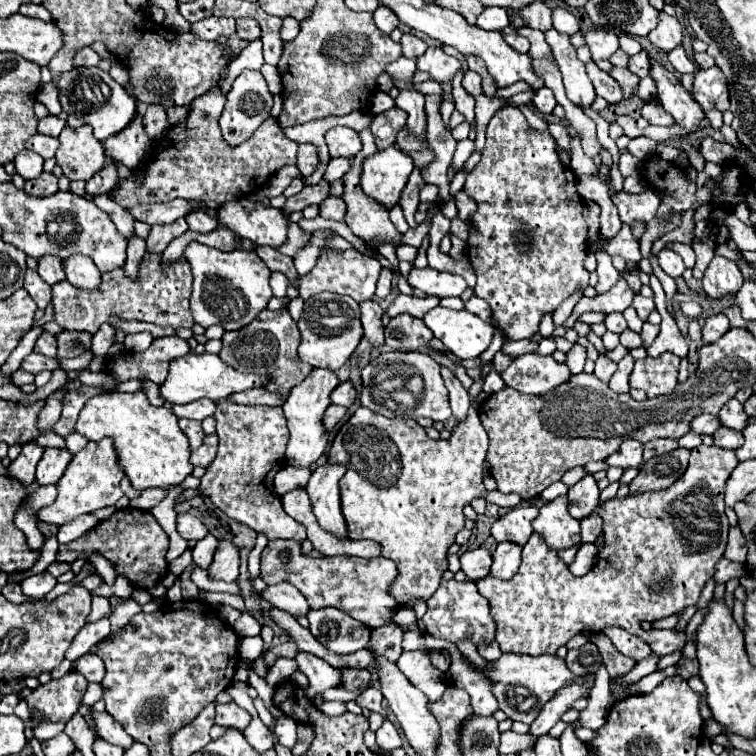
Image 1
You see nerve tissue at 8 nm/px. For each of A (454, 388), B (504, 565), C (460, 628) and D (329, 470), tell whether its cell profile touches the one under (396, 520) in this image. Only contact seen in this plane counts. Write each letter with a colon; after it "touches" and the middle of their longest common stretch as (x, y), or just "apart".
A: touches (466, 413)
B: apart
C: touches (435, 590)
D: touches (340, 495)

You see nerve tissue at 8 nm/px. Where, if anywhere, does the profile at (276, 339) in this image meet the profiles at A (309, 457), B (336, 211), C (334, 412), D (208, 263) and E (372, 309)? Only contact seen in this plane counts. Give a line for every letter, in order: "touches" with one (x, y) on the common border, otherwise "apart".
A: touches (299, 382)
B: apart
C: apart
D: touches (247, 324)
E: apart

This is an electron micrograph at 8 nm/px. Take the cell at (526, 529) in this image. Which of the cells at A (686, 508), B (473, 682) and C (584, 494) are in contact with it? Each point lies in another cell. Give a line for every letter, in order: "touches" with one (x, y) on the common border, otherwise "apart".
A: touches (528, 539)
B: apart
C: apart

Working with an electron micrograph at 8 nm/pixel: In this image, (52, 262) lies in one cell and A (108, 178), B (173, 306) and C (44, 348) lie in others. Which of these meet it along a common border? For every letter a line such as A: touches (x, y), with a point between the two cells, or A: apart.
A: apart
B: touches (58, 281)
C: apart

